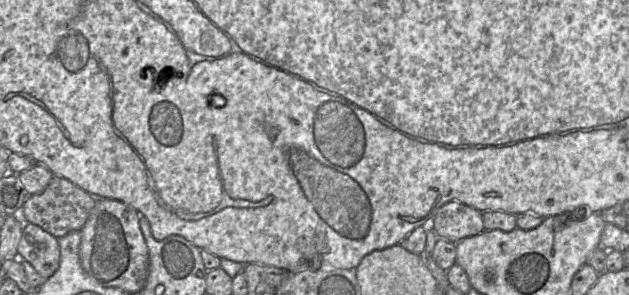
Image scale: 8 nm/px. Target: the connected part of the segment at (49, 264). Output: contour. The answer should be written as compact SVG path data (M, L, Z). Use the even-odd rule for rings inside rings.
M24 223L17 253L18 259L29 262L44 279L48 279L59 267L57 238L35 224Z

